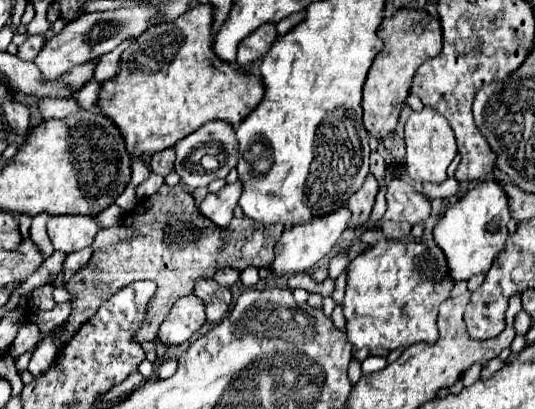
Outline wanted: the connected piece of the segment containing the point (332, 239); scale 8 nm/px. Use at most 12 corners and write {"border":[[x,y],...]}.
{"border":[[347,207],[283,231],[271,269],[313,269],[347,229]]}

